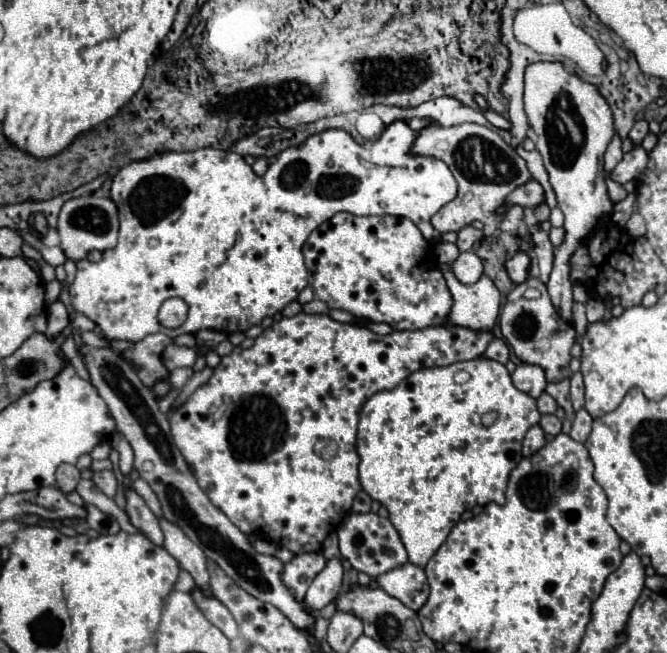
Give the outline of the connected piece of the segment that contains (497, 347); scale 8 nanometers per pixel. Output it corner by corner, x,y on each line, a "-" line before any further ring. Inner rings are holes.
495,338
495,340
489,344
489,348
485,350
485,356
491,358
491,360
497,360
497,362
501,362
501,364
507,364
507,360
509,360
509,348
507,348
507,344
505,344
503,340

